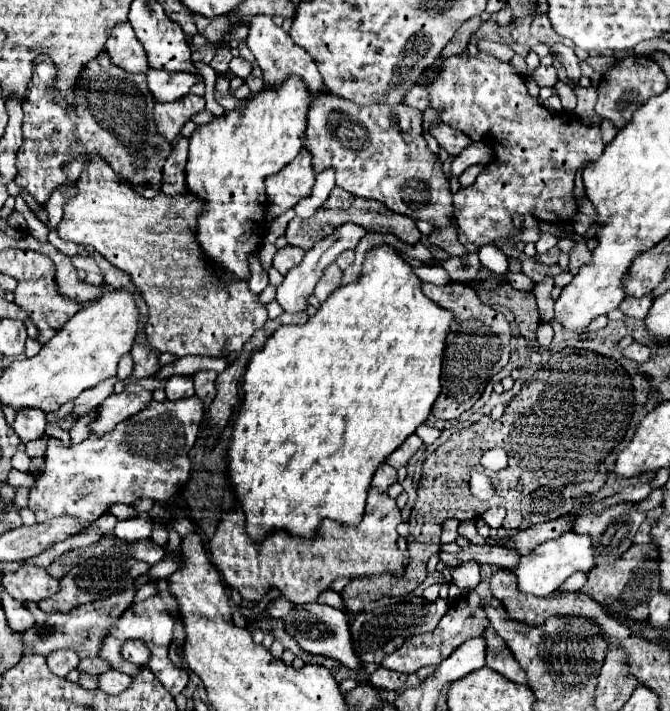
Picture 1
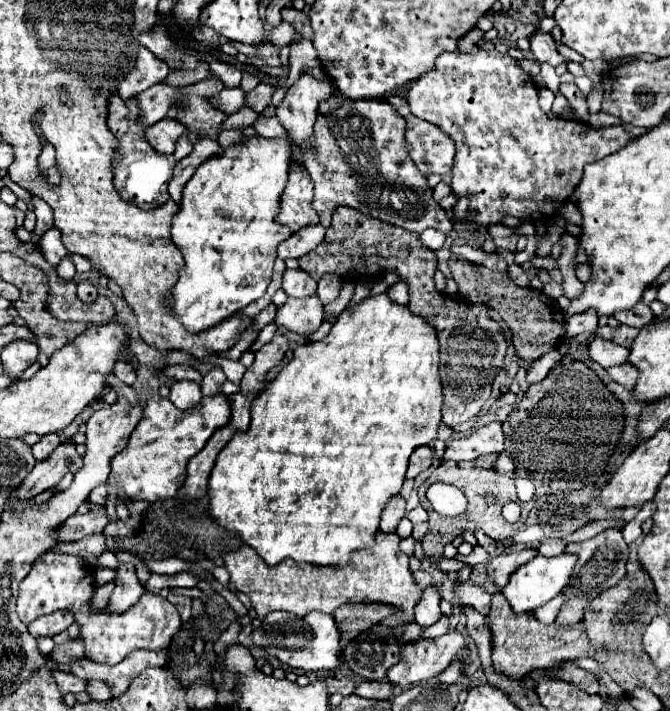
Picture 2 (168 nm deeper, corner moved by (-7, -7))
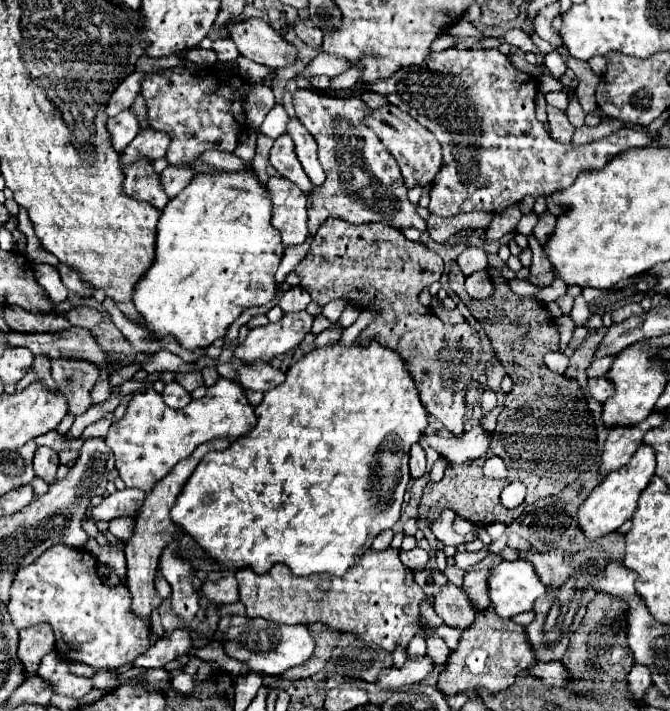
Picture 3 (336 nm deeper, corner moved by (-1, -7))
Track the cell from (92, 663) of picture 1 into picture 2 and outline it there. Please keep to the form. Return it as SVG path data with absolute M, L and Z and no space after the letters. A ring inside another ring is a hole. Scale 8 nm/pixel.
M54 672L54 680L56 680L56 684L58 684L58 688L60 688L62 694L68 694L68 692L78 694L78 692L82 692L86 688L86 682L80 680L80 678L76 678L76 676L72 676L72 674Z

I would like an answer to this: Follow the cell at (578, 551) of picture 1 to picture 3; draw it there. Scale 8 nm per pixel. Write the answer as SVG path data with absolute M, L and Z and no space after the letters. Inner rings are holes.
M528 560L500 562L490 576L490 600L502 618L532 610L536 598L546 594L534 566Z

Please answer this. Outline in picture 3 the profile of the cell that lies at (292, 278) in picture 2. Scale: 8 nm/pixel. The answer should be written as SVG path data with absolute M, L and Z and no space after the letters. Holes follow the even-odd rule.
M292 286L288 290L284 290L282 298L280 298L280 308L284 312L298 312L304 310L310 302L310 294L306 290L302 290L300 286Z

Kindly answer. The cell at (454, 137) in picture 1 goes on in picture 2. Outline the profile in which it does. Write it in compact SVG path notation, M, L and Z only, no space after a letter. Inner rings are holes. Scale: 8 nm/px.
M410 114L406 118L404 138L408 142L408 156L412 156L412 162L422 176L442 176L452 170L456 148L452 144L452 138L434 124Z

